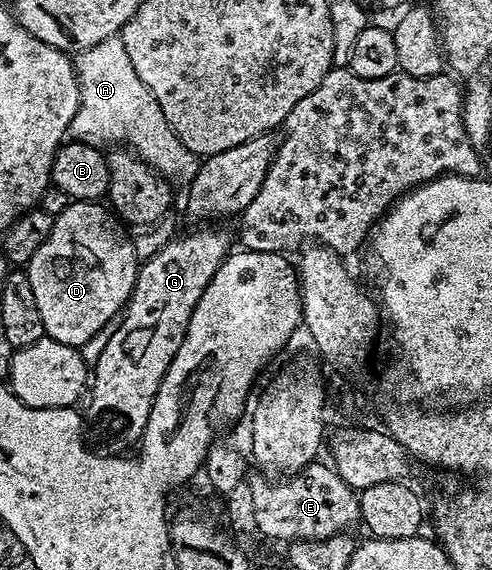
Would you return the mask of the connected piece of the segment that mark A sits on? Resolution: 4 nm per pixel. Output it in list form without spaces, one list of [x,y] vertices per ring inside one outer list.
[[[113,37],[94,45],[90,49],[79,52],[75,56],[74,66],[76,69],[76,79],[80,82],[80,104],[74,113],[74,121],[70,121],[68,126],[68,135],[77,143],[85,143],[91,147],[101,149],[112,149],[117,145],[123,145],[131,149],[147,167],[152,168],[157,175],[169,180],[184,179],[191,180],[196,174],[198,166],[198,157],[170,129],[170,121],[158,109],[158,101],[154,101],[154,93],[142,85],[142,77],[134,73],[134,65],[130,65],[130,57],[122,45],[119,37]]]

